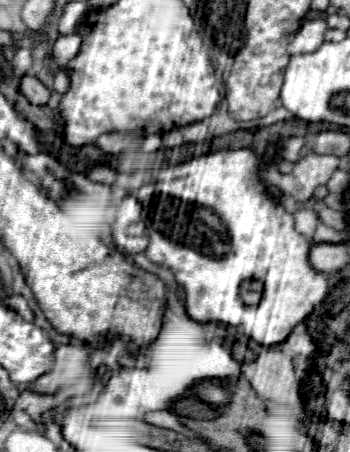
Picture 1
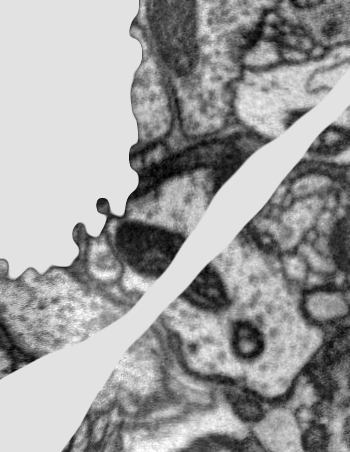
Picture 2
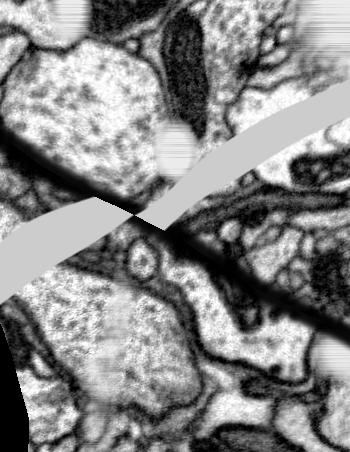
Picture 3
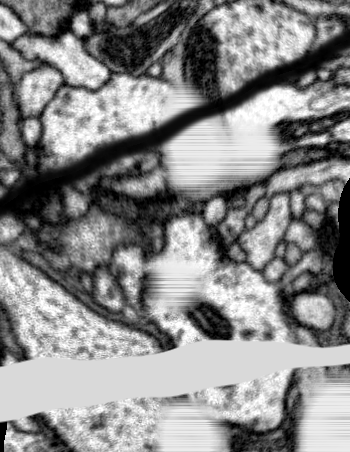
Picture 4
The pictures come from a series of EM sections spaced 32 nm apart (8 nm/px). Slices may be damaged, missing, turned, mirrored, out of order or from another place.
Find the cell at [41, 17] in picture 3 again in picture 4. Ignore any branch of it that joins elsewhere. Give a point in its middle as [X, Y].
[68, 55]

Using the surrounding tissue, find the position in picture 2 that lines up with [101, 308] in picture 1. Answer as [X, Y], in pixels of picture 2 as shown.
[69, 334]

